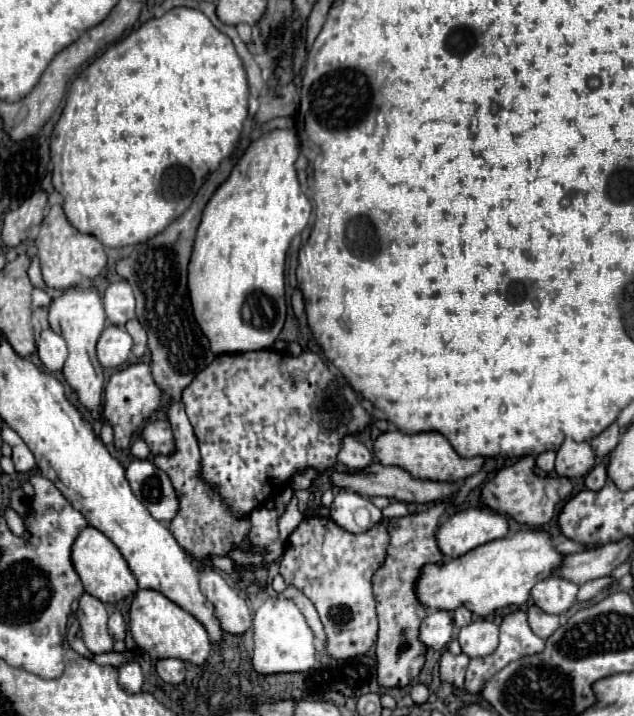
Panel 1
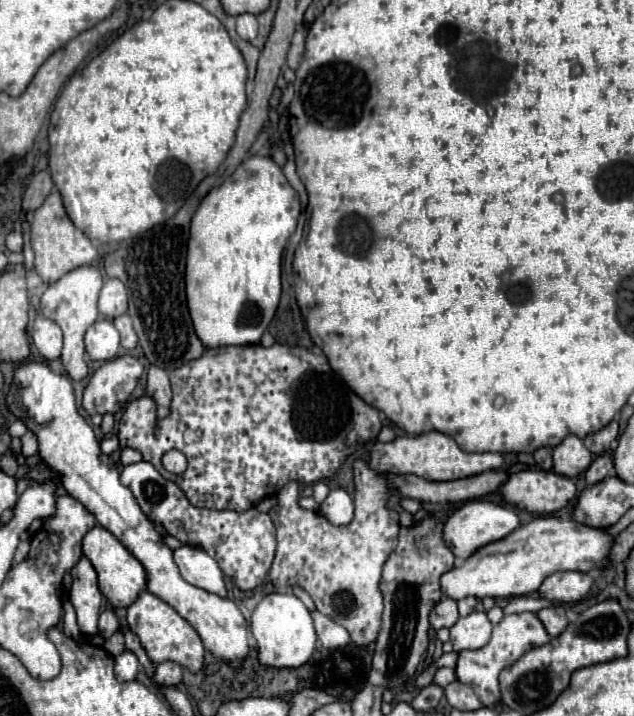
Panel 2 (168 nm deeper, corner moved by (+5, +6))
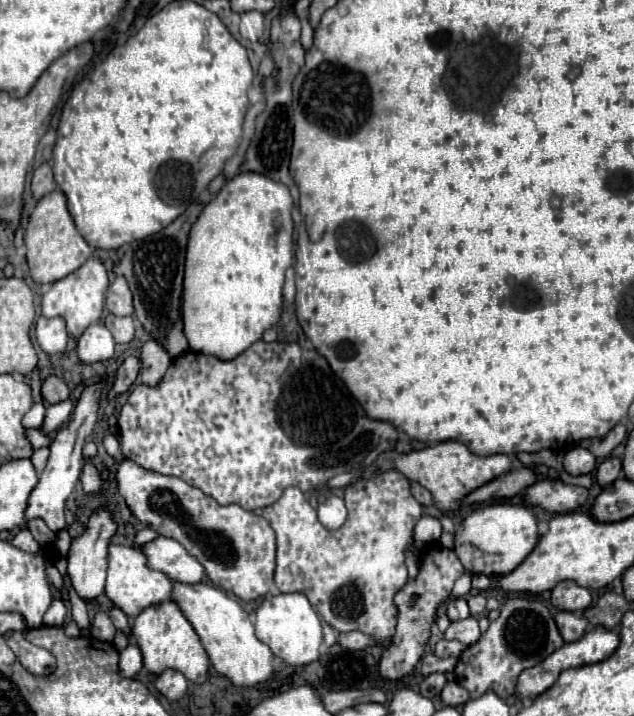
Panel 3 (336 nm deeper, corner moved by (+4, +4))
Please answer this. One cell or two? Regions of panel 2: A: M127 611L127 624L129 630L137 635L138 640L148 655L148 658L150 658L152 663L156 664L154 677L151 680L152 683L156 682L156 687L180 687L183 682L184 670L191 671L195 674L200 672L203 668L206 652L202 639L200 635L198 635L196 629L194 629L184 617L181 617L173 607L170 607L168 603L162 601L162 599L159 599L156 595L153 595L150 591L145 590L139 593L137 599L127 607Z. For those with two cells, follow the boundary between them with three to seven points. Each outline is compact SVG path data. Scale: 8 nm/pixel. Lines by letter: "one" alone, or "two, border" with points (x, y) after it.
A: two, border (156, 664), (164, 660), (171, 660), (177, 662), (184, 669)

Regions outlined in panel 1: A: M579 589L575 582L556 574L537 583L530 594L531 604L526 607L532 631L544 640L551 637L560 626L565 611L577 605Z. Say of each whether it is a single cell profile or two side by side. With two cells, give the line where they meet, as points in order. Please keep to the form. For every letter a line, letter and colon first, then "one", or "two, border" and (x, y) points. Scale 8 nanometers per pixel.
A: two, border (531, 603), (536, 604), (546, 612), (558, 613), (561, 616)

